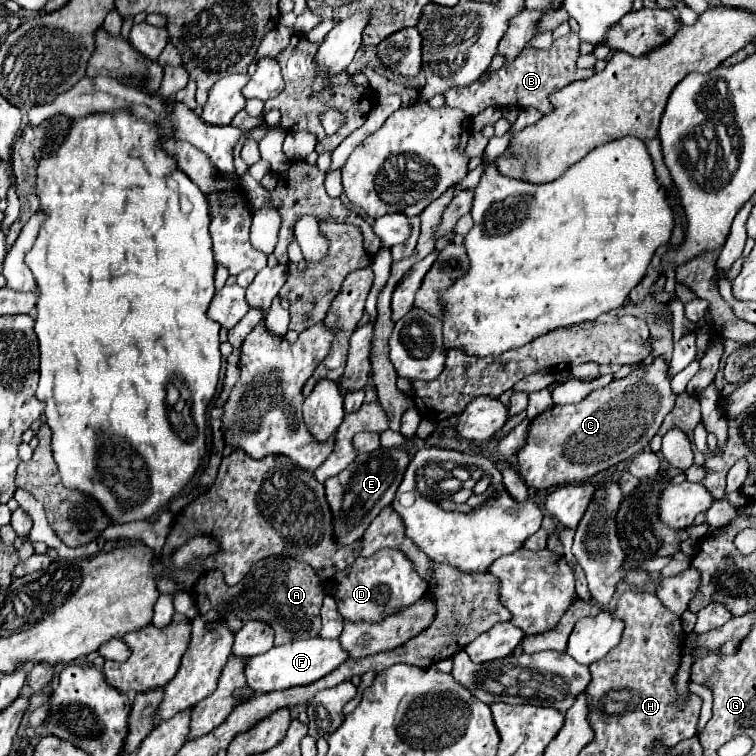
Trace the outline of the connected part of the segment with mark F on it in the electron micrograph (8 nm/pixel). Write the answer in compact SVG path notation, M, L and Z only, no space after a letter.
M316 636L308 640L290 642L286 646L274 646L266 654L248 658L244 664L244 676L250 688L254 688L258 694L264 694L264 692L274 692L274 690L286 690L292 686L312 684L318 678L336 670L344 660L348 660L348 652L340 646L338 640L324 640Z

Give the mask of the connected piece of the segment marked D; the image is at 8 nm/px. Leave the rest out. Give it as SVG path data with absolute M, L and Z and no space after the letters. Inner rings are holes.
M378 550L372 558L358 558L352 566L346 566L342 572L334 576L338 590L334 594L334 600L338 604L338 610L348 620L372 620L378 622L386 614L394 614L412 602L420 600L428 592L428 584L414 572L412 564L406 560L406 556L398 550ZM382 560L392 560L392 566L388 570L382 570Z

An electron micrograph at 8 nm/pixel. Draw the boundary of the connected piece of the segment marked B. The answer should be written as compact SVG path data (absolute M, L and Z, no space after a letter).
M570 32L558 40L552 42L552 46L548 50L536 50L526 46L518 58L506 66L502 66L500 70L494 70L488 74L488 78L484 82L476 80L470 86L464 88L450 88L446 90L444 102L452 108L460 108L464 110L468 116L478 116L482 110L486 110L488 106L496 106L496 108L504 108L504 106L516 106L516 108L538 108L542 114L552 110L550 104L550 94L572 84L578 80L586 80L594 74L594 70L580 70L576 68L576 60L578 60L578 34Z

